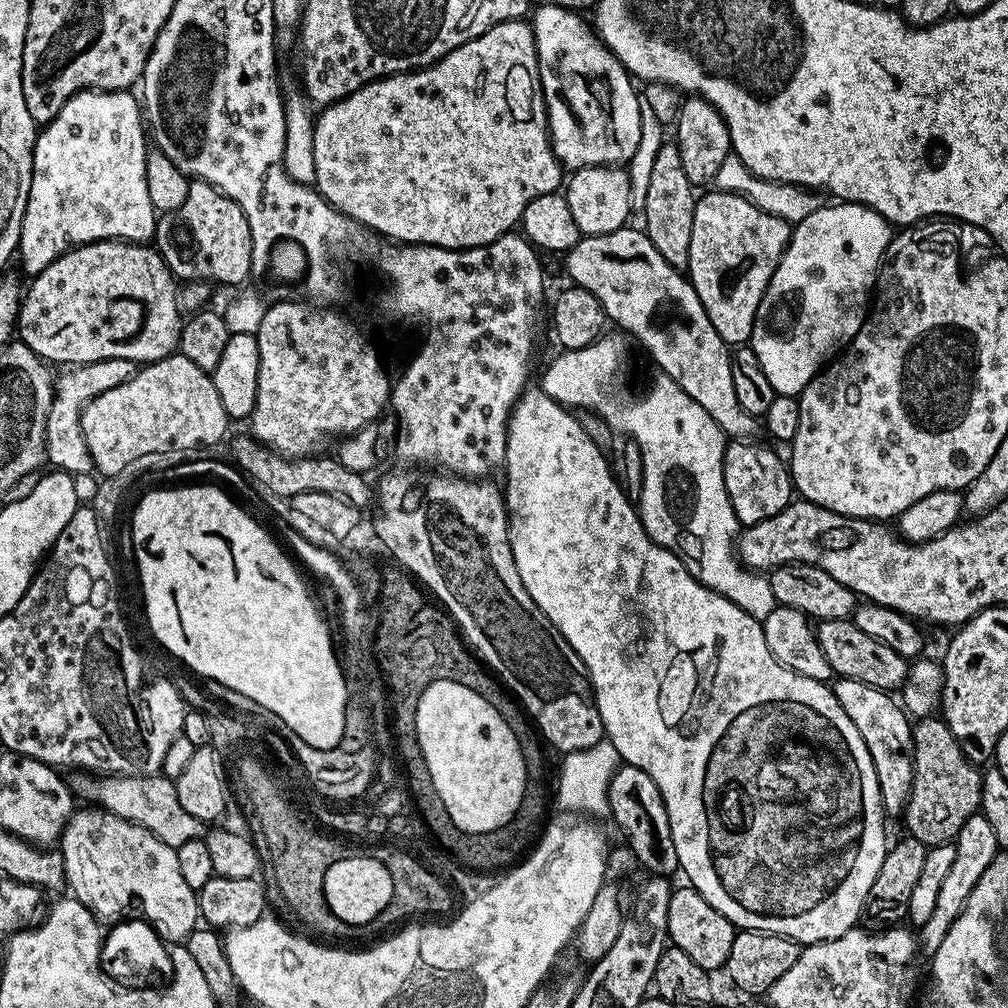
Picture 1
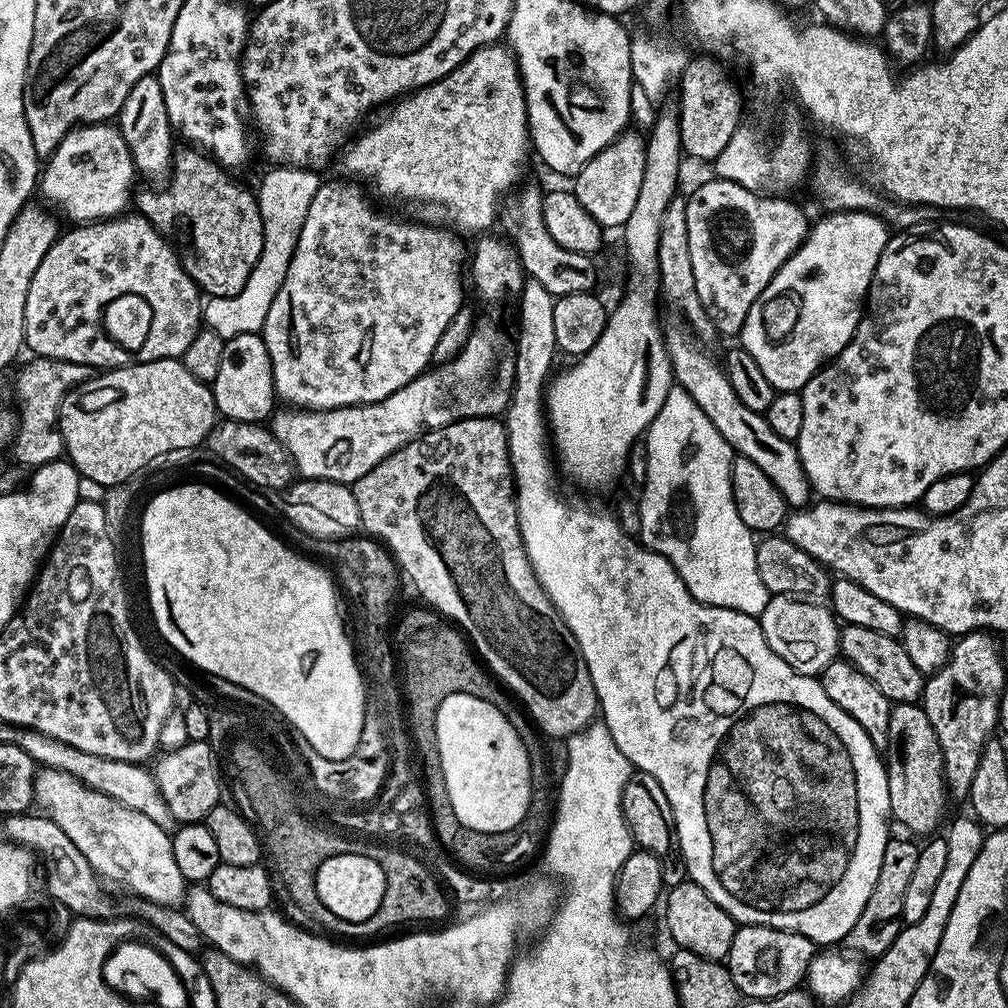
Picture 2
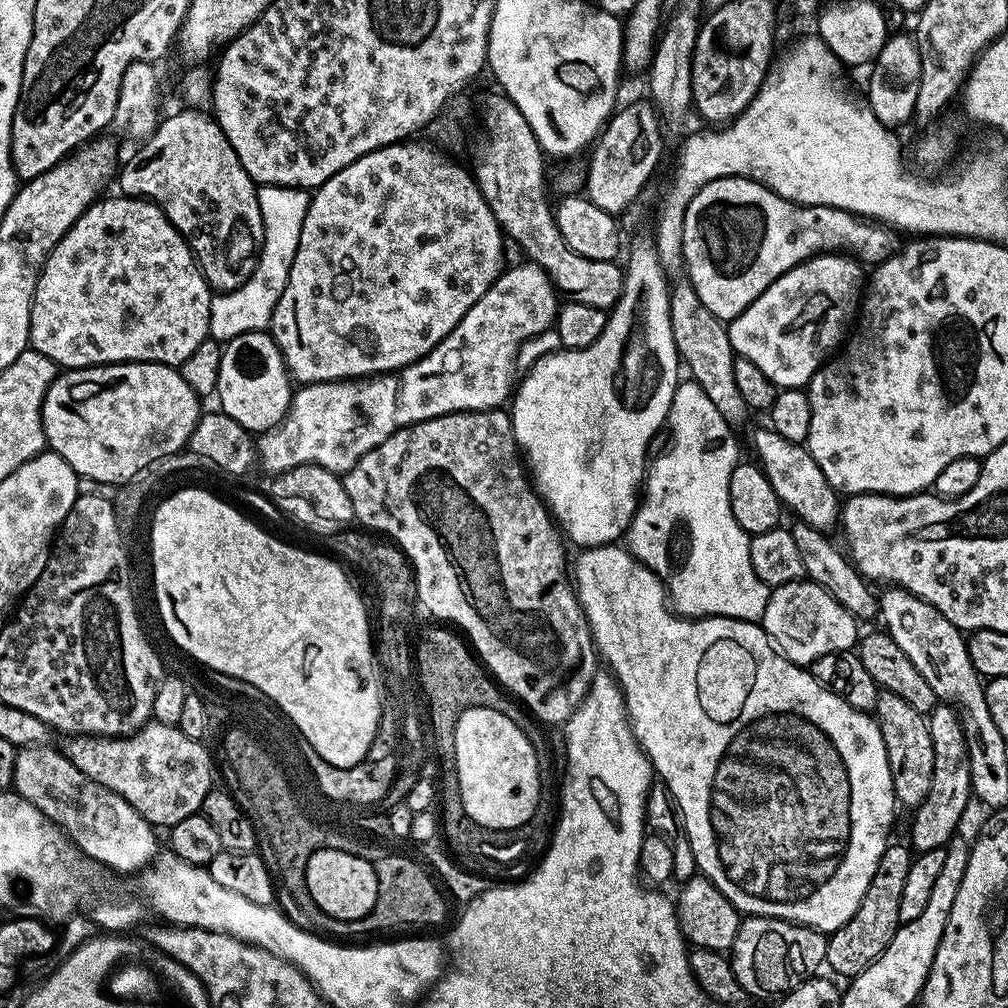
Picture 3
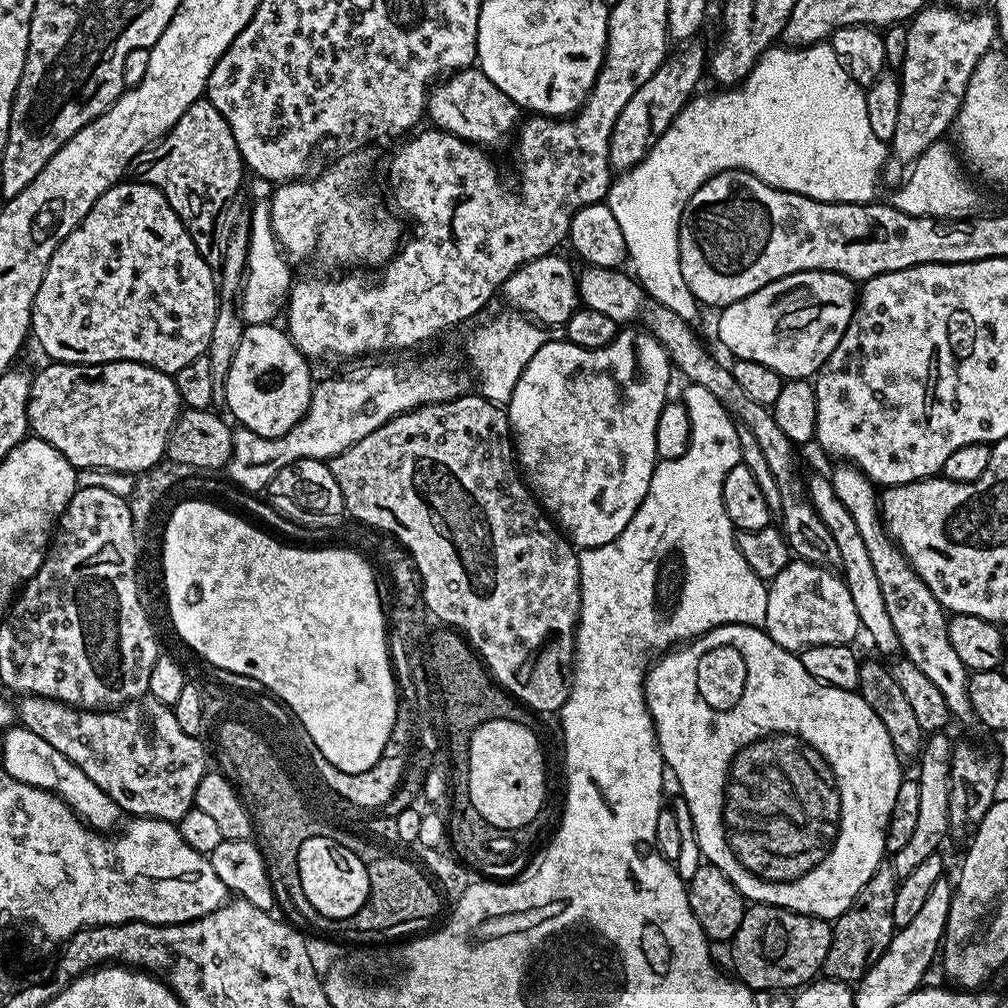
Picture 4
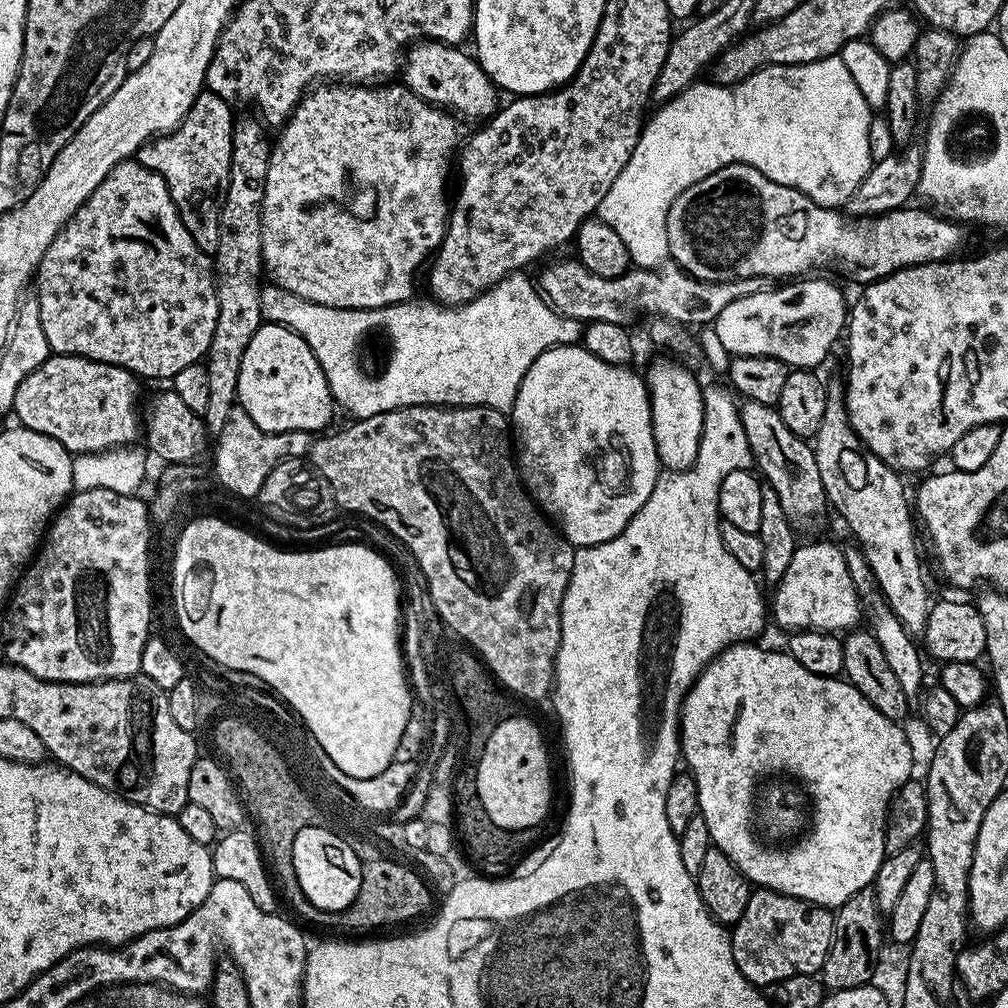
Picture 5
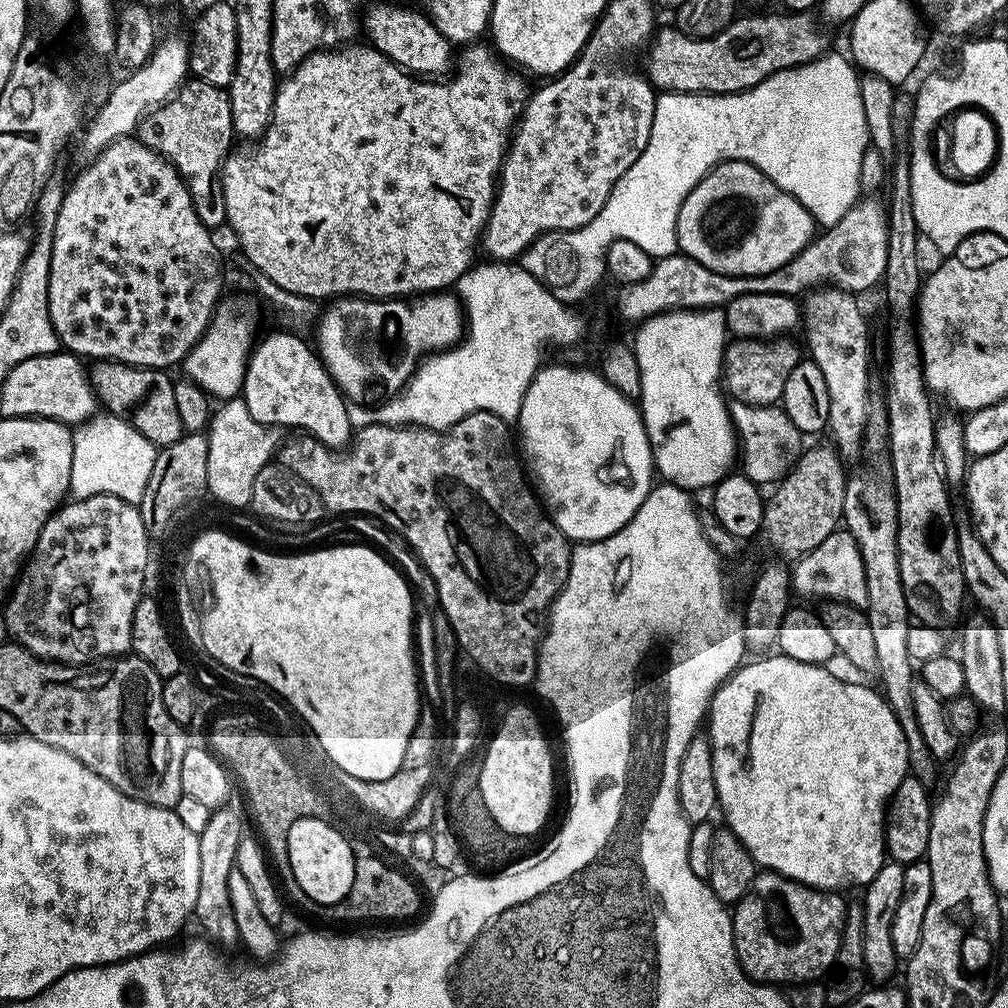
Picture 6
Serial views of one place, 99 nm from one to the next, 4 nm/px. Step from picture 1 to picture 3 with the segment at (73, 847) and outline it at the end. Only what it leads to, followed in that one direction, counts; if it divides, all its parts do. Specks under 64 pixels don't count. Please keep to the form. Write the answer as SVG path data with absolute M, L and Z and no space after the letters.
M29 744L17 751L12 788L23 800L54 821L89 861L96 863L97 860L118 872L136 874L147 868L158 855L153 825L145 822L126 798L86 778L78 766L67 760L63 751L56 749L55 752L48 744Z

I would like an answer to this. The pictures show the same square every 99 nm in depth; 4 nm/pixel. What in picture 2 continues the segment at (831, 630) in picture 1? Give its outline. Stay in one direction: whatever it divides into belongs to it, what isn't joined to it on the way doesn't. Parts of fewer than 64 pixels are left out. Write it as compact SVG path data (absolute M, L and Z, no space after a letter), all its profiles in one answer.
M844 624L840 630L839 655L851 660L852 665L862 670L862 674L866 674L866 678L870 678L870 682L874 682L874 686L878 686L878 690L882 690L882 694L886 694L893 704L915 704L923 697L925 673L910 662L910 654L906 654L903 643L897 637L875 632L865 626Z

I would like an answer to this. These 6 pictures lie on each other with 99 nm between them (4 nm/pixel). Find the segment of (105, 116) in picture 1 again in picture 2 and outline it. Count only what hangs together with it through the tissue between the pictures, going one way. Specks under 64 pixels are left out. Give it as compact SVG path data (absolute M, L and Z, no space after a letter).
M111 123L103 124L81 124L70 129L66 134L66 138L62 138L62 142L51 156L47 157L45 166L38 176L38 192L49 200L47 203L61 217L72 220L77 225L90 224L102 220L111 220L123 213L124 208L134 196L134 187L132 188L132 179L137 179L138 173L135 164L132 163L132 155L119 127L113 126Z

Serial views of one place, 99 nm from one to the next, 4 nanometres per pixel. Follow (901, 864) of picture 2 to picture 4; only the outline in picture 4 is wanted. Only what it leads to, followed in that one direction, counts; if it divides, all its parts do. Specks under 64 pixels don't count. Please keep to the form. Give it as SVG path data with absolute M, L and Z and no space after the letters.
M881 866L862 886L862 890L854 898L854 902L836 917L832 924L832 941L830 950L824 959L823 975L829 980L841 980L849 986L864 979L864 975L872 969L874 962L882 958L884 951L890 946L892 937L897 931L894 922L894 898L898 877L890 866Z

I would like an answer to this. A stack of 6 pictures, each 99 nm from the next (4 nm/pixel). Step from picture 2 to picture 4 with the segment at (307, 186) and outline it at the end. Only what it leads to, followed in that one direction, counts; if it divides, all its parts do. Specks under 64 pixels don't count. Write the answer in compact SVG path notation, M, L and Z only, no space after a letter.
M267 203L260 204L257 206L256 209L253 210L252 212L252 220L250 219L250 231L248 233L248 272L244 276L244 287L240 289L240 294L238 297L238 307L240 310L240 316L243 318L245 325L250 325L250 324L271 324L273 321L275 321L277 318L275 317L276 315L279 314L281 315L282 309L287 305L288 303L288 293L291 292L292 286L294 283L294 275L292 276L292 272L290 269L289 261L286 259L279 242L276 240L276 236L272 232L272 217L270 215L270 208Z

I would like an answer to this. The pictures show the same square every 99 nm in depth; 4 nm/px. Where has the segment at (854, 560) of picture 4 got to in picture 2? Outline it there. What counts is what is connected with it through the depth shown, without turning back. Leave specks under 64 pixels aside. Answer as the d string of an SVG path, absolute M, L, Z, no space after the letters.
M677 322L663 329L664 345L668 351L668 357L672 363L672 374L675 383L698 402L698 410L714 422L714 430L726 438L726 442L732 447L736 456L745 456L750 458L761 470L763 470L770 482L778 486L782 494L784 503L789 509L799 510L809 503L813 495L812 486L808 482L806 470L800 461L800 455L796 449L795 443L779 434L774 434L770 430L770 422L767 415L762 412L750 410L750 406L742 403L742 398L734 394L734 386L730 386L728 374L724 371L721 361L715 360L707 352L705 345L700 337L695 336L691 328L683 322Z

